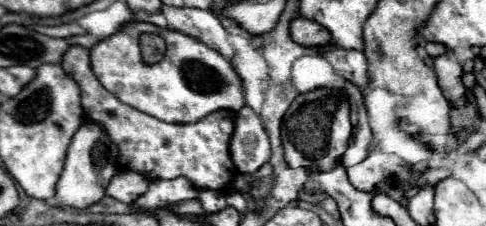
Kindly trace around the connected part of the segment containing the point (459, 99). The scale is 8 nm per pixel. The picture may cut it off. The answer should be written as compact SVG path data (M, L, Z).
M447 51L443 55L439 55L433 63L435 75L439 77L439 87L443 89L443 95L447 97L447 101L451 101L451 107L455 109L463 109L467 107L467 89L463 85L463 67L457 61L457 57Z

